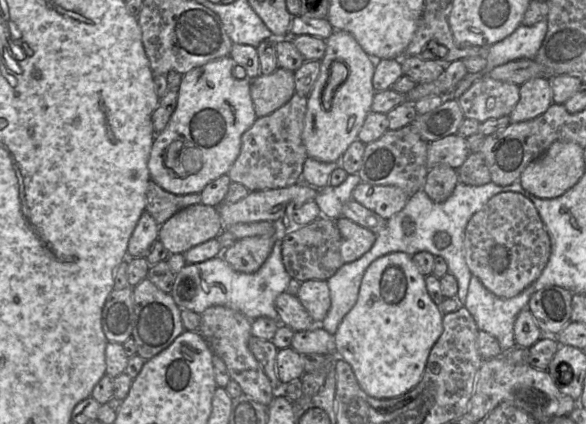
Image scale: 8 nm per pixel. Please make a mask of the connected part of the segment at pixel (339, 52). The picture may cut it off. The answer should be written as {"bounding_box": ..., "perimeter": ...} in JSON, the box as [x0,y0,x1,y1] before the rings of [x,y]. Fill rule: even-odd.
{"bounding_box":[302,30,376,163],"perimeter":[[[335,30],[326,39],[326,50],[320,61],[318,78],[308,95],[307,111],[304,118],[302,142],[309,158],[324,163],[338,162],[363,126],[376,91],[373,87],[373,76],[376,60],[371,58],[348,32]],[[333,62],[345,63],[348,67],[346,80],[335,90],[329,102],[329,110],[322,106],[322,92],[326,87]]]}

